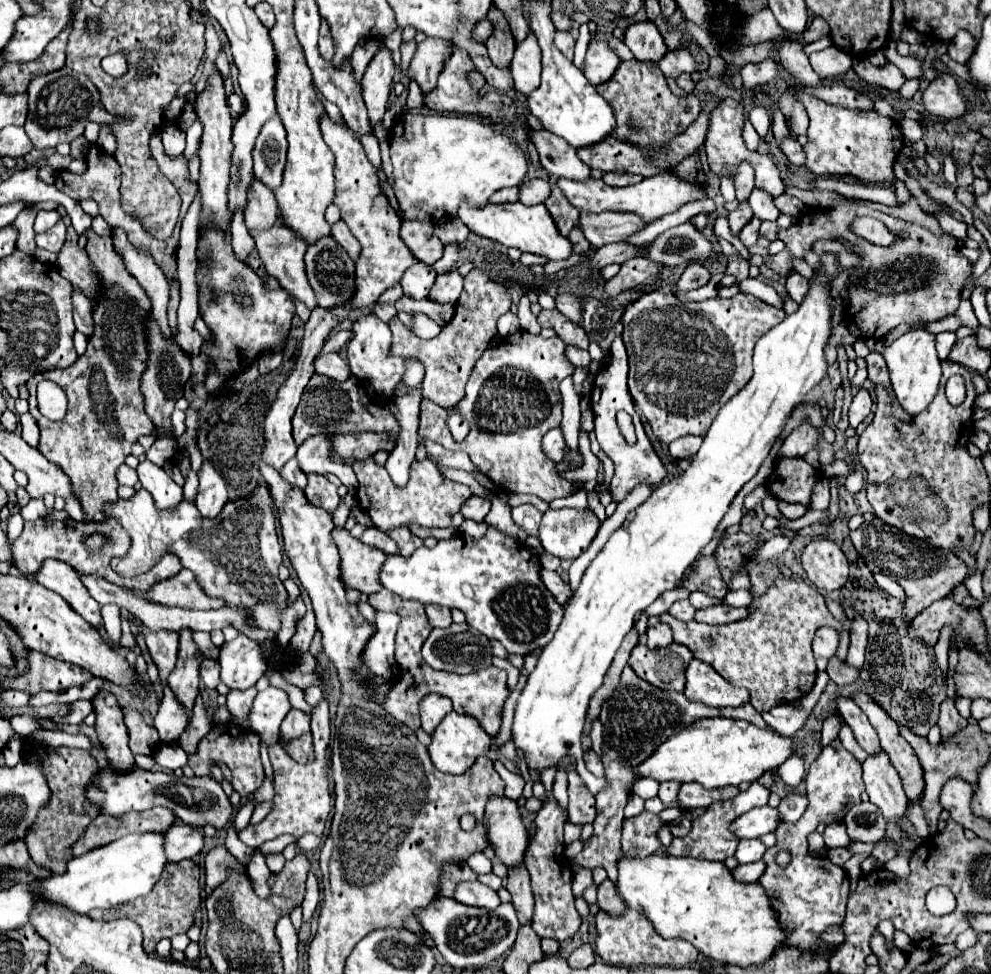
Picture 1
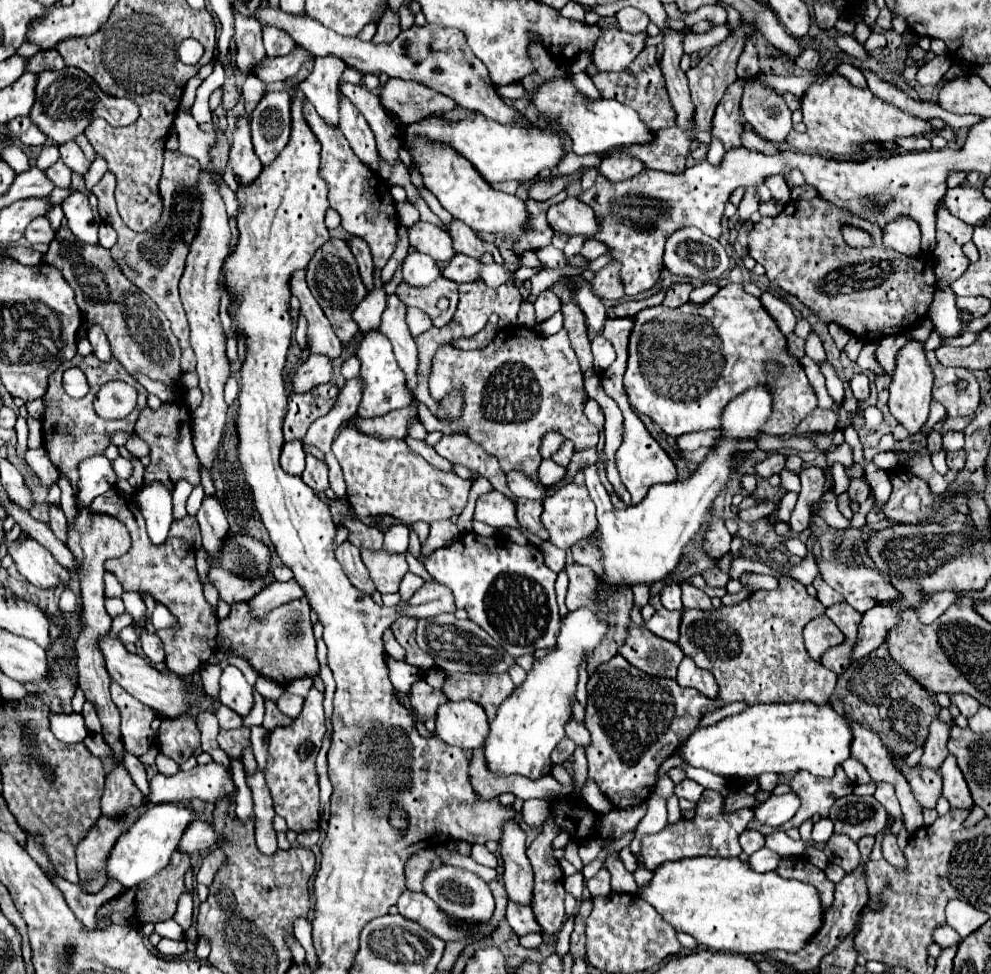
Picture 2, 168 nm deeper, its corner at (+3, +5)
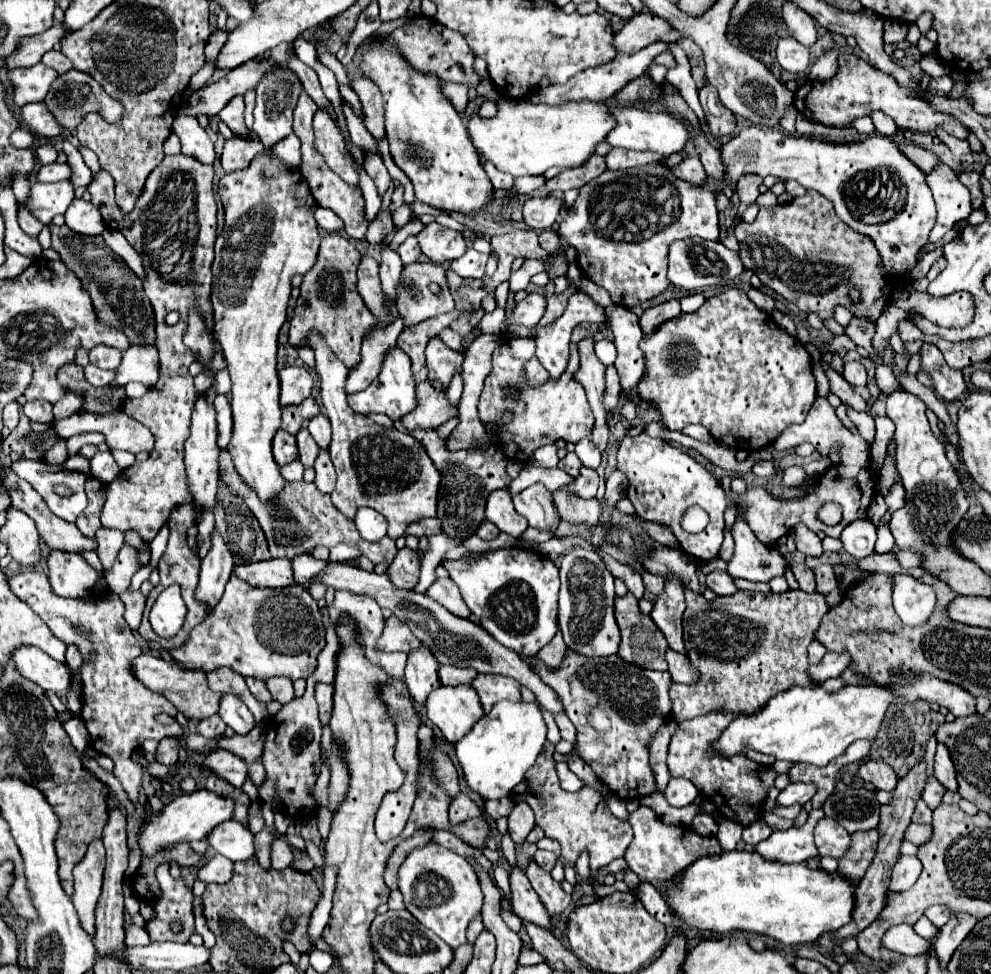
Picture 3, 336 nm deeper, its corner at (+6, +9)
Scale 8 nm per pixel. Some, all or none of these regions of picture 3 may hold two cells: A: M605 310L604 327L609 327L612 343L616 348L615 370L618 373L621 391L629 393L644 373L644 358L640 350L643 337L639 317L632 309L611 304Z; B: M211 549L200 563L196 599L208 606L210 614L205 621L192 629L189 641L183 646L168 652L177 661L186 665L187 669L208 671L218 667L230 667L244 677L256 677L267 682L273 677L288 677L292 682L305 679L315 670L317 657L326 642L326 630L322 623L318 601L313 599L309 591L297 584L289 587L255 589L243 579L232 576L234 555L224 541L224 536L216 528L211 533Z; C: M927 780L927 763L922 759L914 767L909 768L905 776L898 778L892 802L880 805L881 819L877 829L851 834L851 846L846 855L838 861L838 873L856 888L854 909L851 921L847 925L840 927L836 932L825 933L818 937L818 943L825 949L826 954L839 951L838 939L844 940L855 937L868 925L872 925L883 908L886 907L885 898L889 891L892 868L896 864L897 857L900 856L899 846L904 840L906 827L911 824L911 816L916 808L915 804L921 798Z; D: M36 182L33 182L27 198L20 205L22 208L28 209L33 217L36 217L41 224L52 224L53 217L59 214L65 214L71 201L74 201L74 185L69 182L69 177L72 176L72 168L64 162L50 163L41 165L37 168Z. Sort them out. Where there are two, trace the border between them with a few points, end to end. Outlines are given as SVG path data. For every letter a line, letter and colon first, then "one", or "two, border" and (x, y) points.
A: one
B: two, border (231, 575), (222, 593), (212, 610)
C: two, border (876, 829), (878, 837), (874, 855), (855, 886)
D: two, border (67, 180), (51, 181), (36, 182)

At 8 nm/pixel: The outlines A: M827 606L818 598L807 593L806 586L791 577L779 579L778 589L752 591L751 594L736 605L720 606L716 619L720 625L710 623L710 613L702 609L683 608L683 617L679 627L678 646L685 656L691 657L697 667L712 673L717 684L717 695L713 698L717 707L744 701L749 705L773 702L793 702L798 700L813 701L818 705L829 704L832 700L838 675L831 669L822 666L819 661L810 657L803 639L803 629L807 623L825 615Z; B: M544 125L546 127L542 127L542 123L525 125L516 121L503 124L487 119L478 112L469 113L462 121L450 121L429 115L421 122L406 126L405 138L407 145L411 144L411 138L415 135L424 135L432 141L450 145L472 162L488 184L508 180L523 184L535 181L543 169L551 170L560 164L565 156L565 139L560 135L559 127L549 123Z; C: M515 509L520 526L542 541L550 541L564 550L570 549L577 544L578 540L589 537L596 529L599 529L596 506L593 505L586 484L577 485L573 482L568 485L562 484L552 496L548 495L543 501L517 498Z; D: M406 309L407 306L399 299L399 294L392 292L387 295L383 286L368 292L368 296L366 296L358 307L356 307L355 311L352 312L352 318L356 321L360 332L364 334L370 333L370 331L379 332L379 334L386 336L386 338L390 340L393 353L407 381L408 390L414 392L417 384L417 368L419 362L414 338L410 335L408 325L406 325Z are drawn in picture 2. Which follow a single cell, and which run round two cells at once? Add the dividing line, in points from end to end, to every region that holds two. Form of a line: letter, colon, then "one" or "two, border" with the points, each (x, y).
A: one
B: one
C: two, border (543, 501), (540, 517), (548, 533), (549, 540)
D: two, border (388, 295), (380, 315), (380, 320), (374, 330)

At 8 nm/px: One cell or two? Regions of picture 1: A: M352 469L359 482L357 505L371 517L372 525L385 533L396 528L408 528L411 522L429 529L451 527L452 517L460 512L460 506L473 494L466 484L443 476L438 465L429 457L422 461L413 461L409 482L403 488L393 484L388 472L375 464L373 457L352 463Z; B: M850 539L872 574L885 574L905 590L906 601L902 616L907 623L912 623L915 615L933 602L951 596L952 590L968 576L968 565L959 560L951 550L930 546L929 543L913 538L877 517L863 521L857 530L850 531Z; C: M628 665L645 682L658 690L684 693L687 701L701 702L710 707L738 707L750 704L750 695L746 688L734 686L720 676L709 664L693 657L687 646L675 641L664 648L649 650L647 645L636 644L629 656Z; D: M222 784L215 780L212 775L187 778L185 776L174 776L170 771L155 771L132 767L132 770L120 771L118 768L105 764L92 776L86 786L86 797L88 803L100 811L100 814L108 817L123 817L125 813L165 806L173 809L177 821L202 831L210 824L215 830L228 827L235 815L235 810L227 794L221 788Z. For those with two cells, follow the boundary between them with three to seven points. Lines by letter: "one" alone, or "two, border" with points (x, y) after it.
A: one
B: one
C: two, border (694, 659), (686, 666), (684, 672), (684, 692)
D: one

